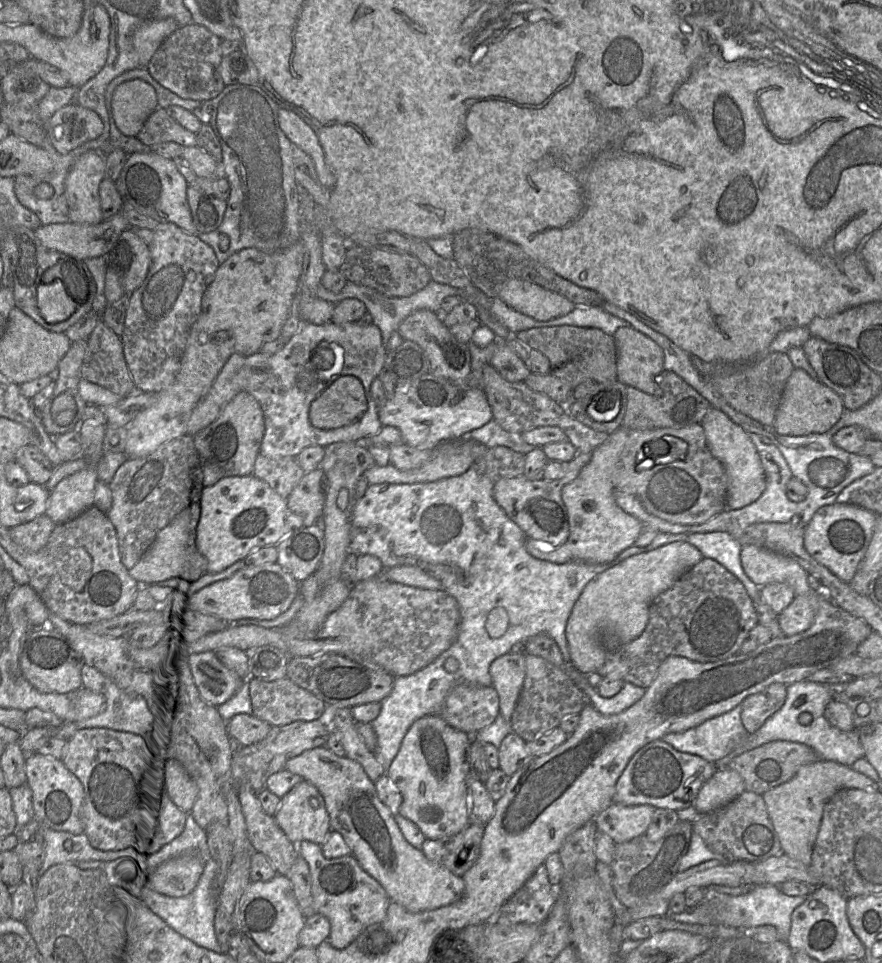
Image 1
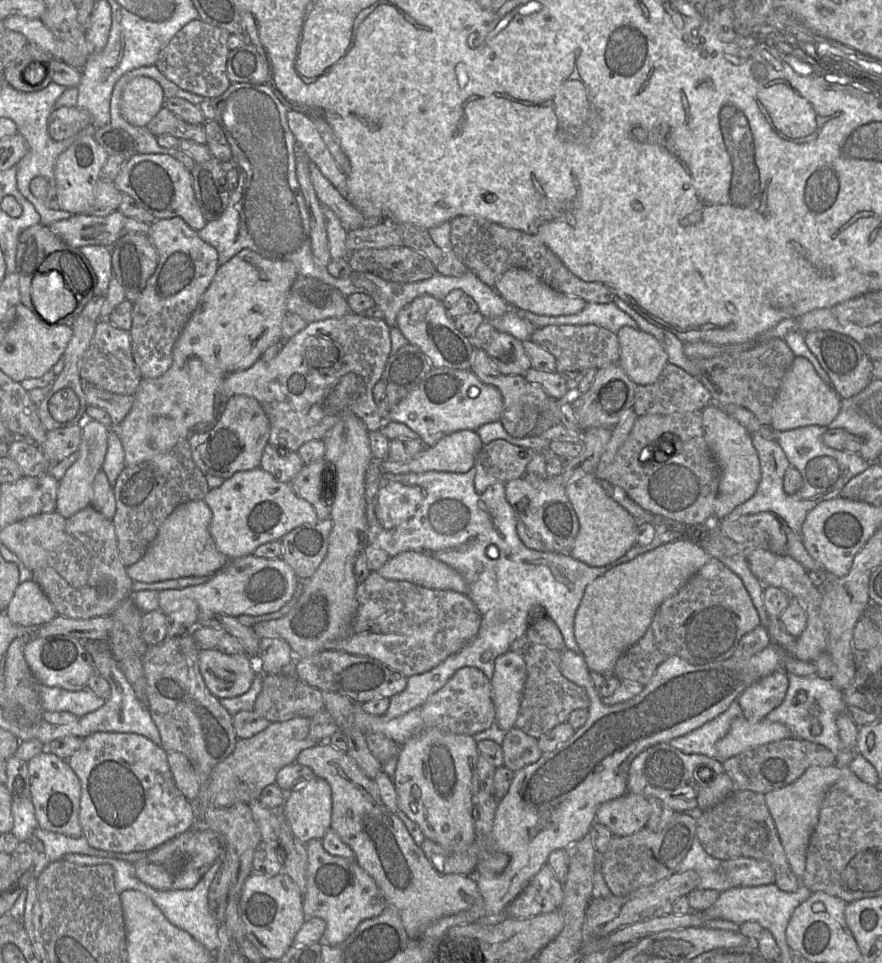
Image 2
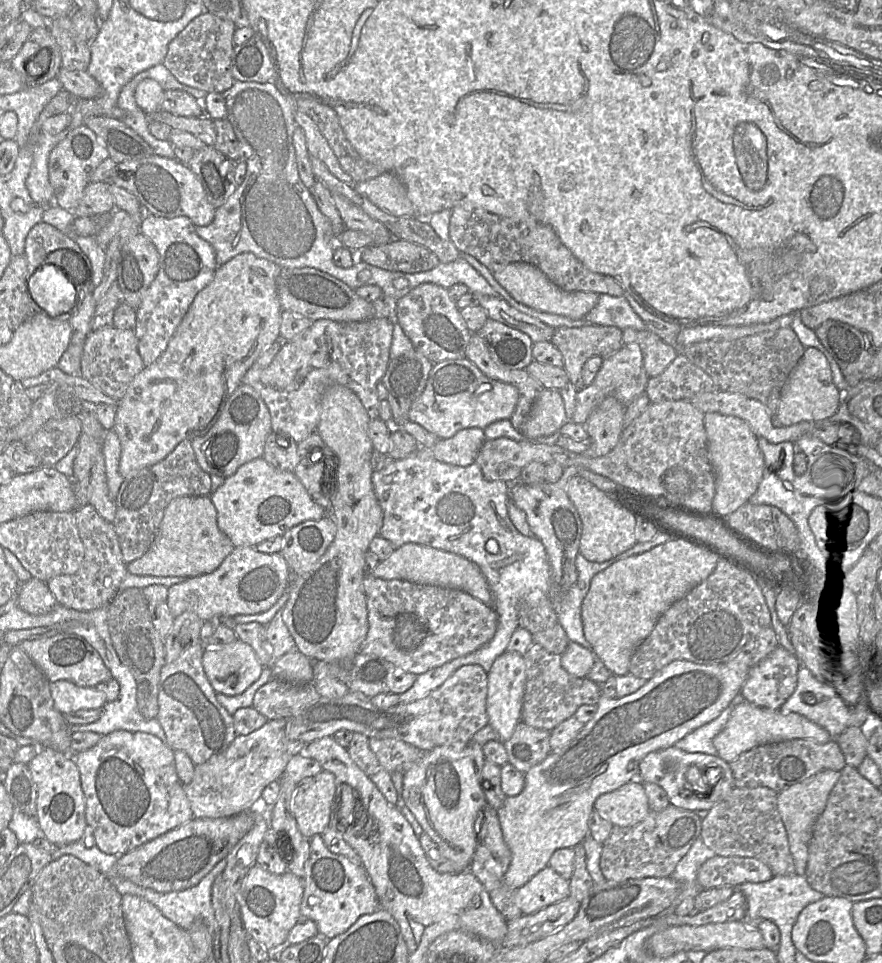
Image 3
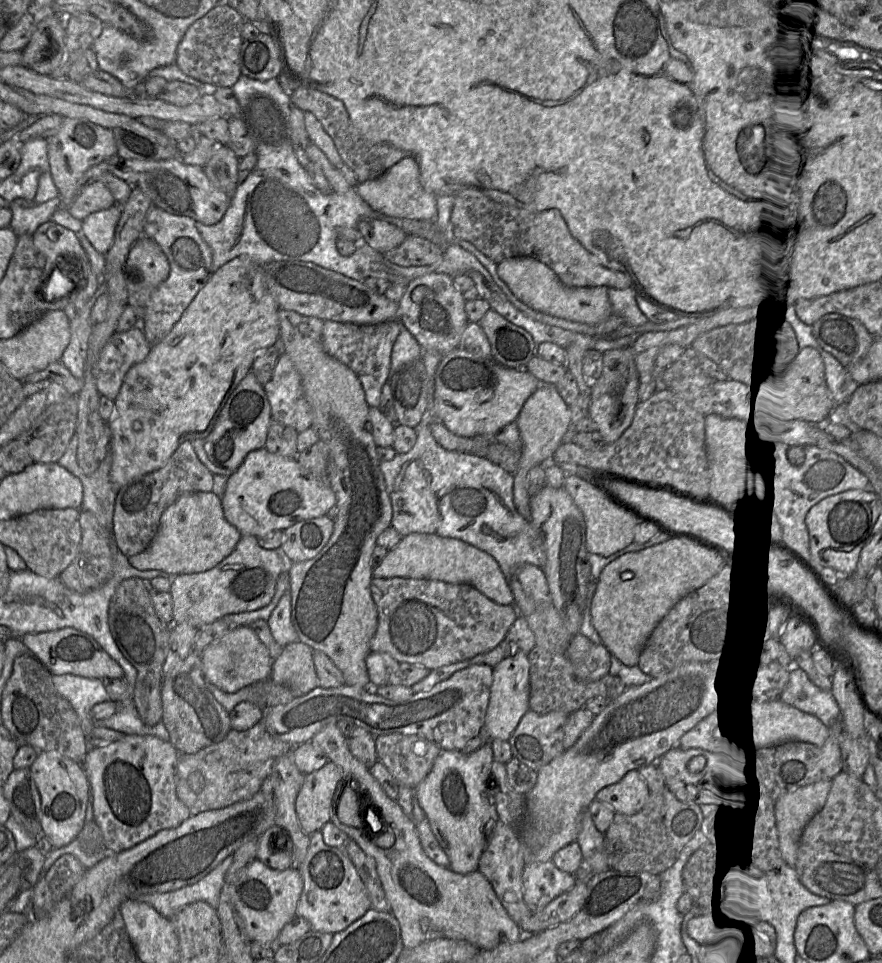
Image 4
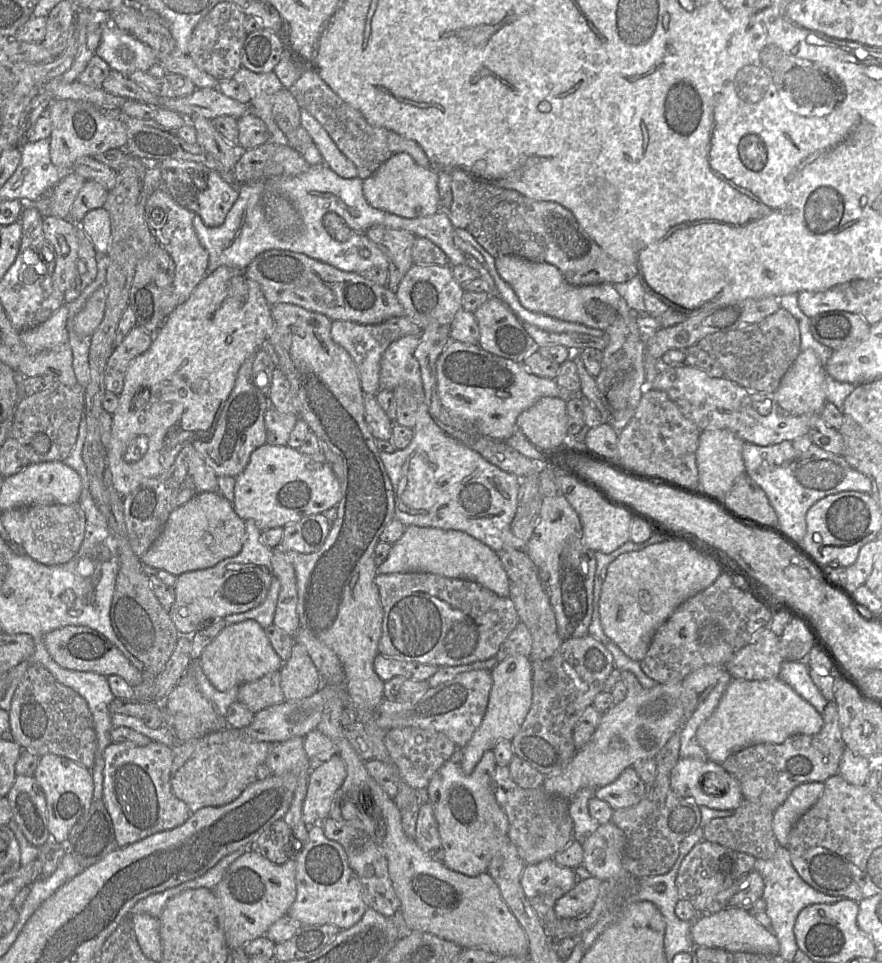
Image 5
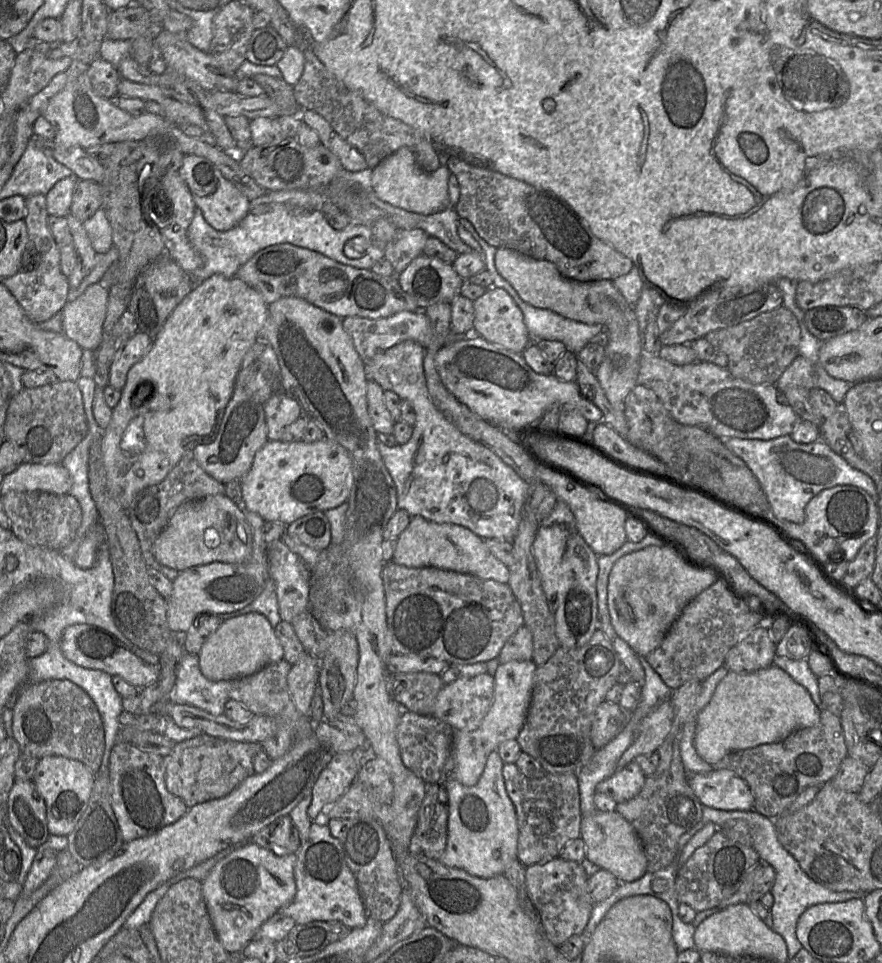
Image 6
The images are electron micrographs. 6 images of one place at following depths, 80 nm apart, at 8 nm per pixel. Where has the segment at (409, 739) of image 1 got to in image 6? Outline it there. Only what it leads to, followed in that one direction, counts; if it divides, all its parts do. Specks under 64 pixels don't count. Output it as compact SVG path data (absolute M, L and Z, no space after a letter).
M493 751L476 785L464 786L452 775L444 777L442 782L447 791L449 816L446 849L438 859L442 864L462 869L472 876L492 878L503 875L511 862L518 859L517 816L505 788L503 766L499 754Z

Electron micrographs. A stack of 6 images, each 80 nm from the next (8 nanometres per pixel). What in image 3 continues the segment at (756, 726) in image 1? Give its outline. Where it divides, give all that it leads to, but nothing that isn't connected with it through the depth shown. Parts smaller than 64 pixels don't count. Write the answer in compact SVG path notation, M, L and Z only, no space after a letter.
M777 646L749 670L740 691L743 701L759 708L778 710L796 687L799 667L794 655Z

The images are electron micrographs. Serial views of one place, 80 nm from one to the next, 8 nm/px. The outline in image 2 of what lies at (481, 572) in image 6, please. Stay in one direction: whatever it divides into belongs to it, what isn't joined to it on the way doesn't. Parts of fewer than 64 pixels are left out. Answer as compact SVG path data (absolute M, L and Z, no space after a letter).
M404 551L389 557L377 573L388 580L408 581L426 588L453 590L467 595L467 583L459 572L444 562L421 552Z

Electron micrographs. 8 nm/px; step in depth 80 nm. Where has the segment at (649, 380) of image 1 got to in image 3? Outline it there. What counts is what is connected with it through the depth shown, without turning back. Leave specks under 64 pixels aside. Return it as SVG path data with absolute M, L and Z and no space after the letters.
M627 328L622 331L623 345L636 343L643 353L643 366L649 378L661 374L676 358L678 350L664 343L649 330Z

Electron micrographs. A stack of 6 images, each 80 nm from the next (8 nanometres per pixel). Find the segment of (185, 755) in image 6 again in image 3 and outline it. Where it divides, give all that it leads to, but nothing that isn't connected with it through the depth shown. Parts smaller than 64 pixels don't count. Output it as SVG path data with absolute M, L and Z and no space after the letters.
M268 720L260 729L248 735L237 735L224 752L195 765L192 781L184 785L194 818L229 817L255 809L260 804L264 788L278 781L291 758L300 754L306 746L301 741L287 738L286 720Z

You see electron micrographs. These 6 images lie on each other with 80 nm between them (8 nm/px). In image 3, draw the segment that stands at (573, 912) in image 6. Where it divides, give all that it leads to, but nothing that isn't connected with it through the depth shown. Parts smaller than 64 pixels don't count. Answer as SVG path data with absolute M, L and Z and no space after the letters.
M546 866L515 892L514 902L522 915L529 915L567 897L569 880Z

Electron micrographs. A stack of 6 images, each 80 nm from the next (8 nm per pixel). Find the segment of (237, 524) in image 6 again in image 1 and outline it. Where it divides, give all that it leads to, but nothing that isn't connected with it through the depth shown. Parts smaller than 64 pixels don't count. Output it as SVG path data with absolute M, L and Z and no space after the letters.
M193 503L180 511L158 531L148 549L138 562L128 570L129 576L138 583L138 586L140 584L157 585L176 578L196 578L210 571L209 561L196 545L196 528L200 513L199 503Z

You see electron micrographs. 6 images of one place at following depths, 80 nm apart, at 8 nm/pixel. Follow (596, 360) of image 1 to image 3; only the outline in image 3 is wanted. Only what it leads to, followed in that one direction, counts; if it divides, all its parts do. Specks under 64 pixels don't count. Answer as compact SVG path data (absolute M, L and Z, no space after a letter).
M591 325L554 328L551 343L563 356L563 369L569 382L582 389L582 367L593 356L605 358L623 347L622 331L613 326Z

